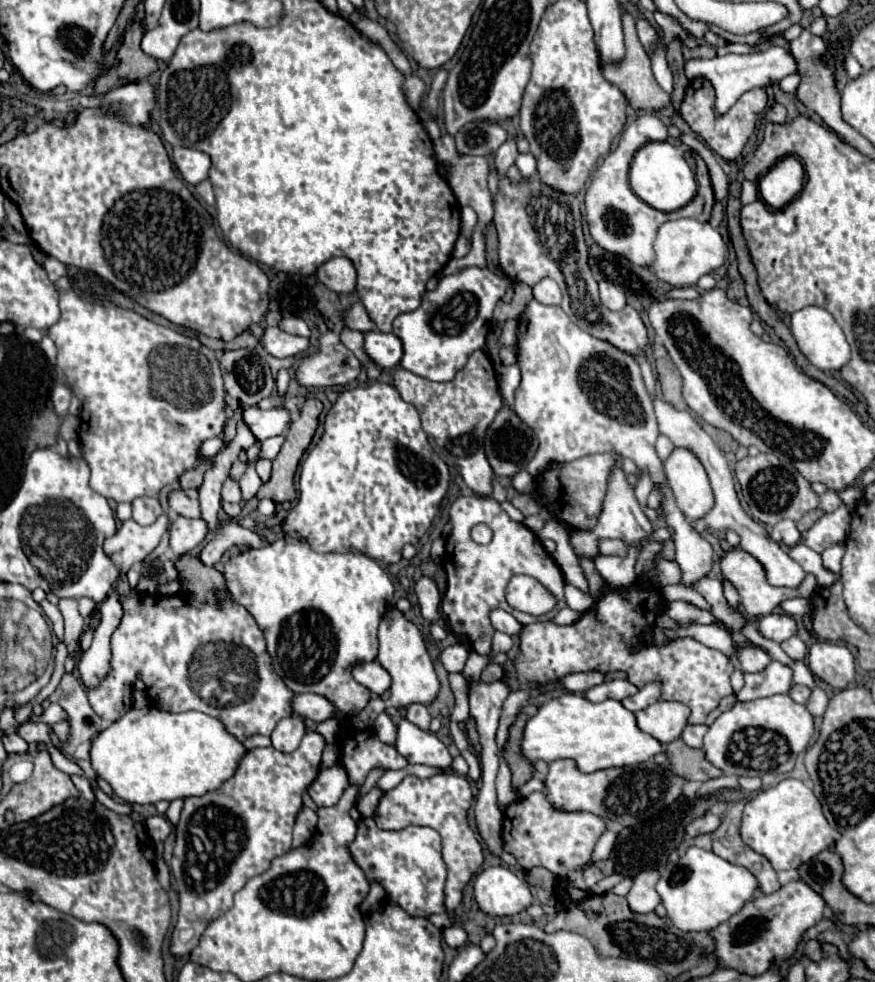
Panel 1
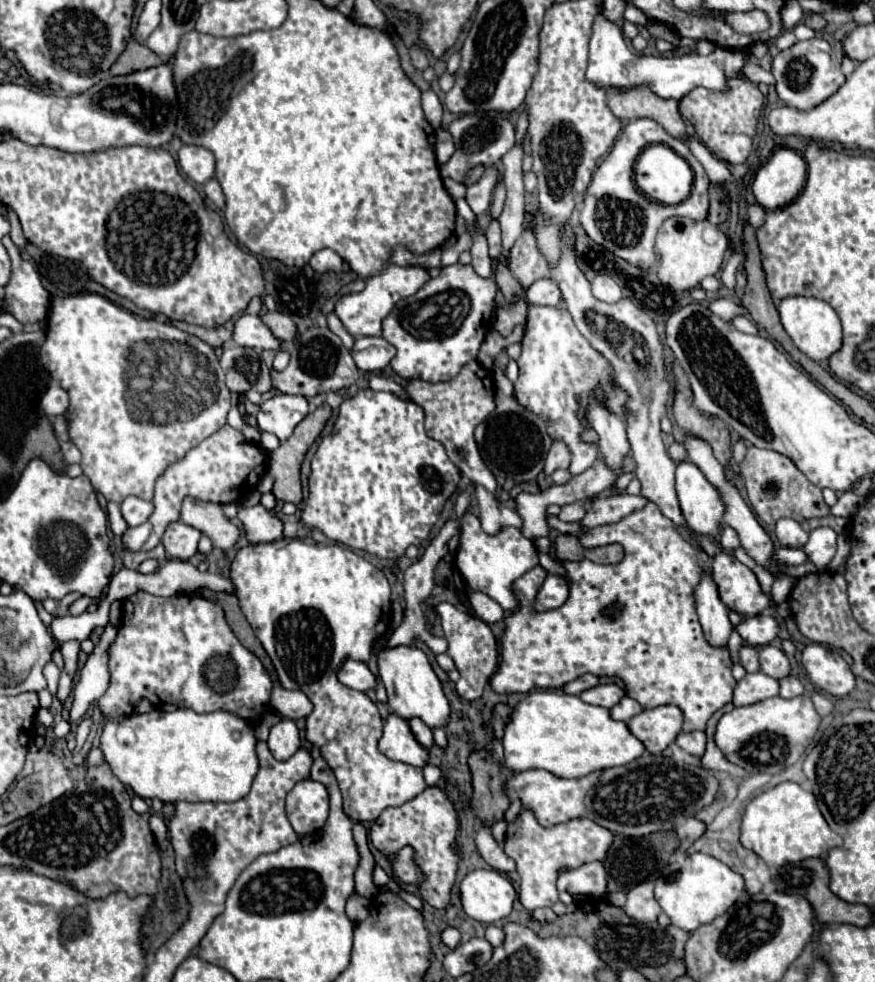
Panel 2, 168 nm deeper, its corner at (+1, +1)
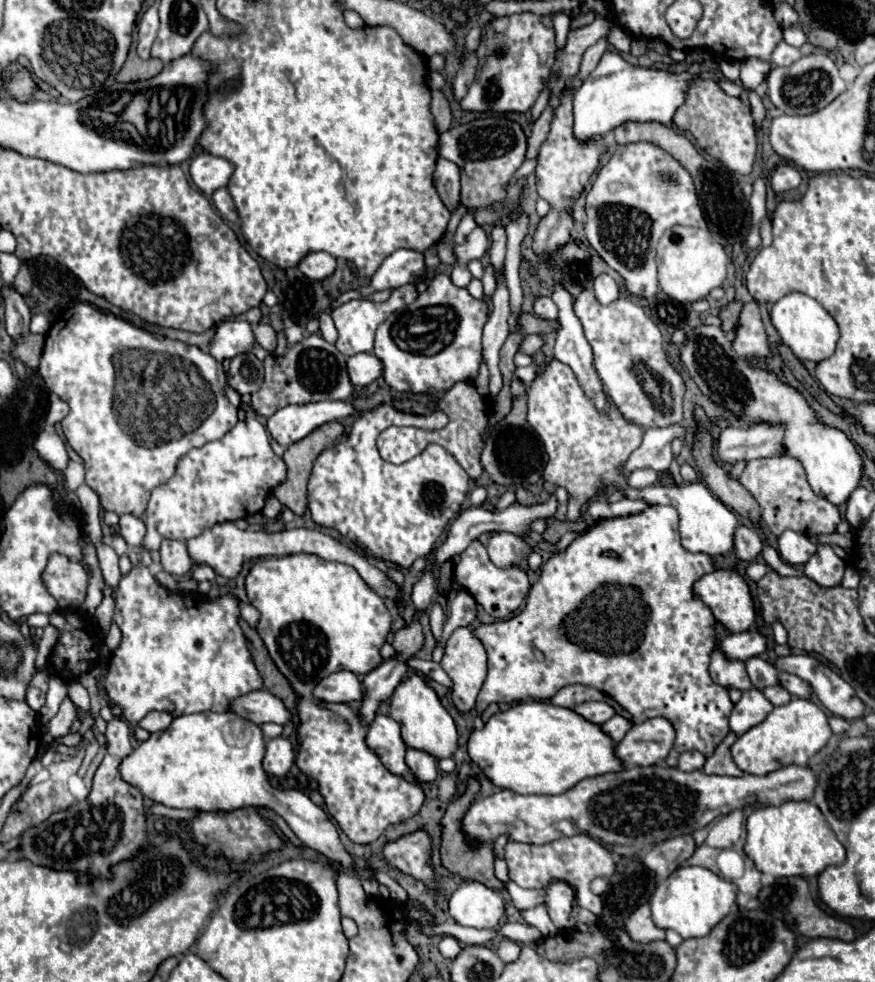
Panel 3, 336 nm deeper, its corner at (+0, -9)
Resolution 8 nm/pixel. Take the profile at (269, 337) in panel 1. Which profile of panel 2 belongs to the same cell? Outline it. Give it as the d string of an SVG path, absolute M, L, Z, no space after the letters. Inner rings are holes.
M243 315L233 329L233 343L251 349L279 351L281 341L271 333L271 329L261 321L259 315Z

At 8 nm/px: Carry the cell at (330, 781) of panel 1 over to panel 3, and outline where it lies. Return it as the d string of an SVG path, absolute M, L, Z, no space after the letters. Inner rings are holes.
M210 711L208 713L194 713L194 715L176 717L164 733L150 735L148 741L140 743L140 747L136 747L132 751L132 755L128 755L128 759L124 759L124 763L120 765L120 773L122 773L124 781L138 787L144 797L148 797L156 803L162 803L166 807L200 809L200 811L218 811L218 809L234 811L240 807L268 807L274 813L278 813L290 825L290 829L296 833L296 837L306 847L314 849L316 853L320 853L330 863L336 863L342 869L356 873L354 857L342 845L338 831L336 831L334 823L328 819L328 815L318 805L314 805L304 791L274 789L272 787L272 783L268 781L268 775L262 769L264 749L266 749L264 735L256 723L252 723L244 717L238 717L232 711L226 711L226 713L214 713L214 711L212 713Z

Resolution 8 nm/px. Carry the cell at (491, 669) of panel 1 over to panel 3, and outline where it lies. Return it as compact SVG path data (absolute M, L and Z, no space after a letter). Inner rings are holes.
M468 627L452 633L440 665L452 679L452 703L458 711L470 711L486 679L486 651Z

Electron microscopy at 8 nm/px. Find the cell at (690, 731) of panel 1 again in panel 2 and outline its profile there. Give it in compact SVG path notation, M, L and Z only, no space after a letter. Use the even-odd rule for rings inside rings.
M705 731L679 733L679 737L677 737L677 745L681 749L685 749L689 755L695 755L695 757L701 757L705 753L705 743L707 743Z

